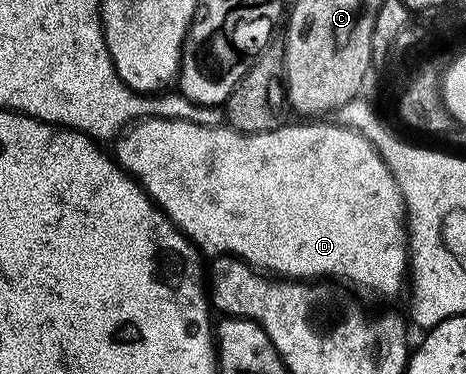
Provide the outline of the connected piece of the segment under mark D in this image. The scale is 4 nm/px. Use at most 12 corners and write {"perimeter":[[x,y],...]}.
{"perimeter":[[143,119],[112,156],[213,259],[408,281],[363,133]]}

